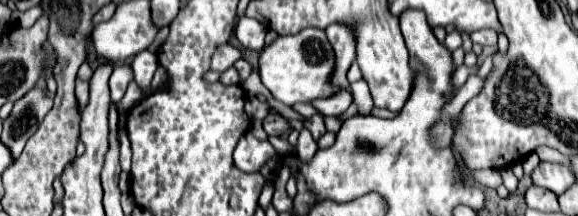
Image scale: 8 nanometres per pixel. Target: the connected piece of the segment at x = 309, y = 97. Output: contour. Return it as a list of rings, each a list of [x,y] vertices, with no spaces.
[[[305,28],[295,36],[279,36],[273,44],[265,46],[259,56],[259,74],[265,88],[275,100],[293,106],[297,102],[313,102],[319,98],[329,98],[341,92],[339,86],[331,82],[335,70],[335,52],[327,34],[319,28]]]

